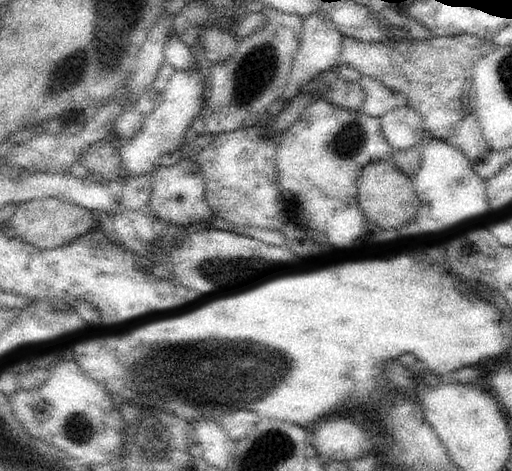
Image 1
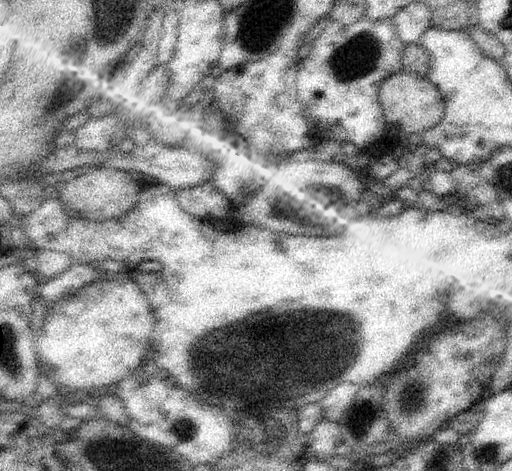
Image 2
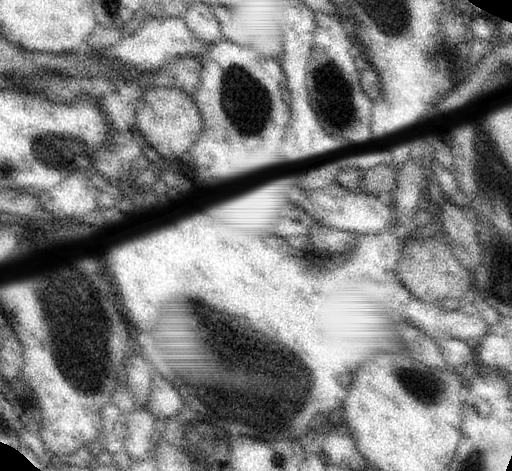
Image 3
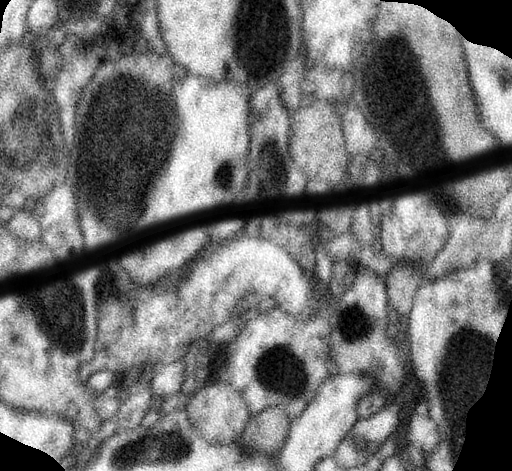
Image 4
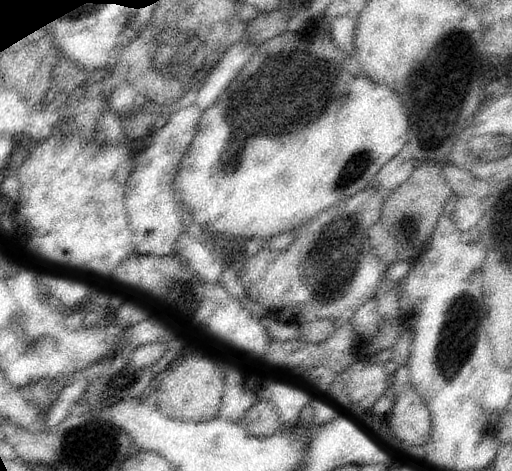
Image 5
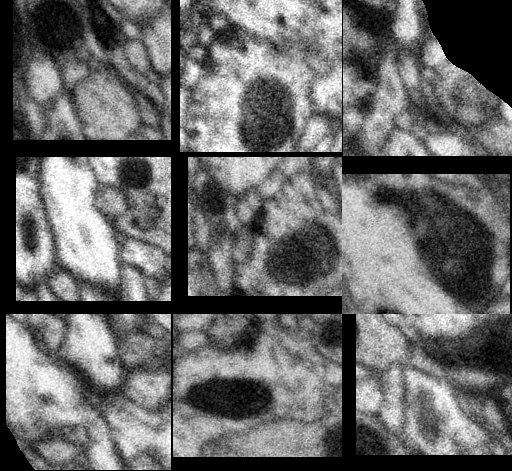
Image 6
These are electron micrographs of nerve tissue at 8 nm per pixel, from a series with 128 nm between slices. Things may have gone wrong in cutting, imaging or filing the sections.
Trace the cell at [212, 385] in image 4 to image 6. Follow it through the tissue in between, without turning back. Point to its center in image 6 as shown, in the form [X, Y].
[107, 111]

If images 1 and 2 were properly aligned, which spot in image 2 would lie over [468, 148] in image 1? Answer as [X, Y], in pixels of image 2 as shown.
[476, 37]

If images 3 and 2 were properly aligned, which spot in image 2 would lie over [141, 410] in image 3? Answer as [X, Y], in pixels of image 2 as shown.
[333, 430]

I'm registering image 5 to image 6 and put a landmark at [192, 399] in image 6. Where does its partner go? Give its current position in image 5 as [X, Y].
[451, 377]

